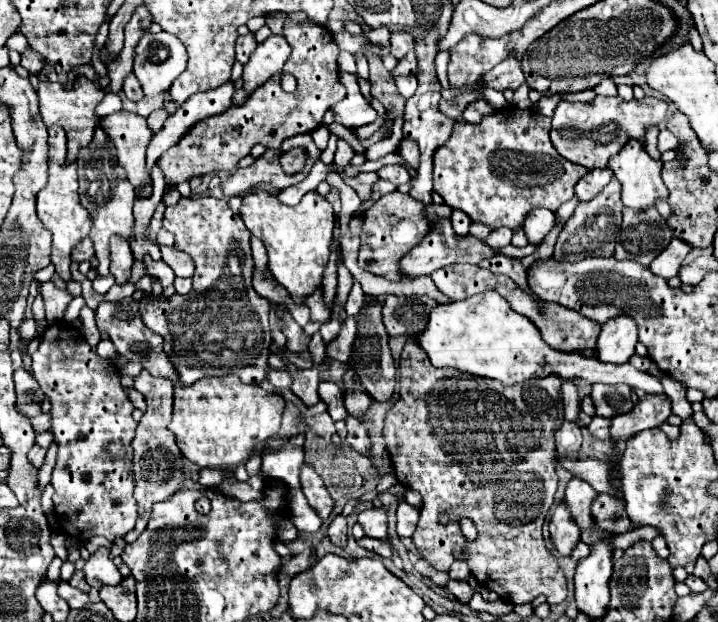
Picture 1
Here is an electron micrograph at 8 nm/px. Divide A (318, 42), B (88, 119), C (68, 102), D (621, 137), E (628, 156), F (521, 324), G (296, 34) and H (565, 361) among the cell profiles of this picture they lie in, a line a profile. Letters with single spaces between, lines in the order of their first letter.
A G
B C
D
E
F H

